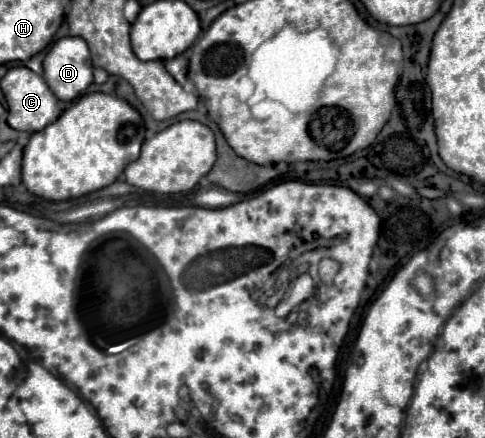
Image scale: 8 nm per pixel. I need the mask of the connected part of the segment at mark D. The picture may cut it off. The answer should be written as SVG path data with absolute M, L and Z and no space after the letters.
M82 37L58 39L44 59L44 79L60 101L78 99L92 83L92 69Z

